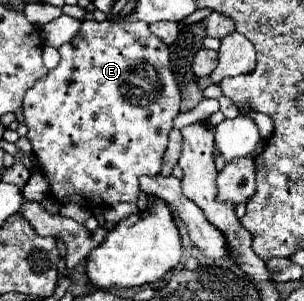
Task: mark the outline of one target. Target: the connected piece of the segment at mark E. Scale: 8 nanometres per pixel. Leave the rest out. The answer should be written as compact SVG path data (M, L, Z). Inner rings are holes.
M83 21L79 33L65 45L59 47L61 61L55 69L47 73L45 79L39 79L23 99L23 113L25 113L25 123L29 127L29 141L33 145L33 153L41 163L41 173L47 177L51 185L51 195L59 203L77 203L85 205L89 209L93 207L109 207L121 201L135 203L139 191L139 177L141 175L157 175L161 171L161 159L167 149L167 135L173 129L173 119L179 115L179 87L177 81L173 79L171 63L169 63L169 49L165 43L161 43L151 31L147 23L135 21L135 23L113 23L113 21Z

